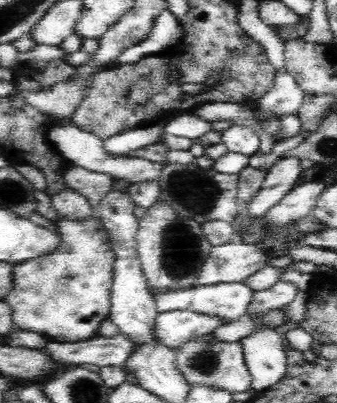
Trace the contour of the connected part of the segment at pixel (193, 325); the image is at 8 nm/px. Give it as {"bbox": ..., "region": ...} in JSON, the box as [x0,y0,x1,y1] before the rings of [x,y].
{"bbox":[156,311,224,350],"region":[[[188,311],[159,313],[156,317],[156,340],[172,350],[198,340],[201,336],[212,334],[224,322],[216,315],[204,315]]]}

